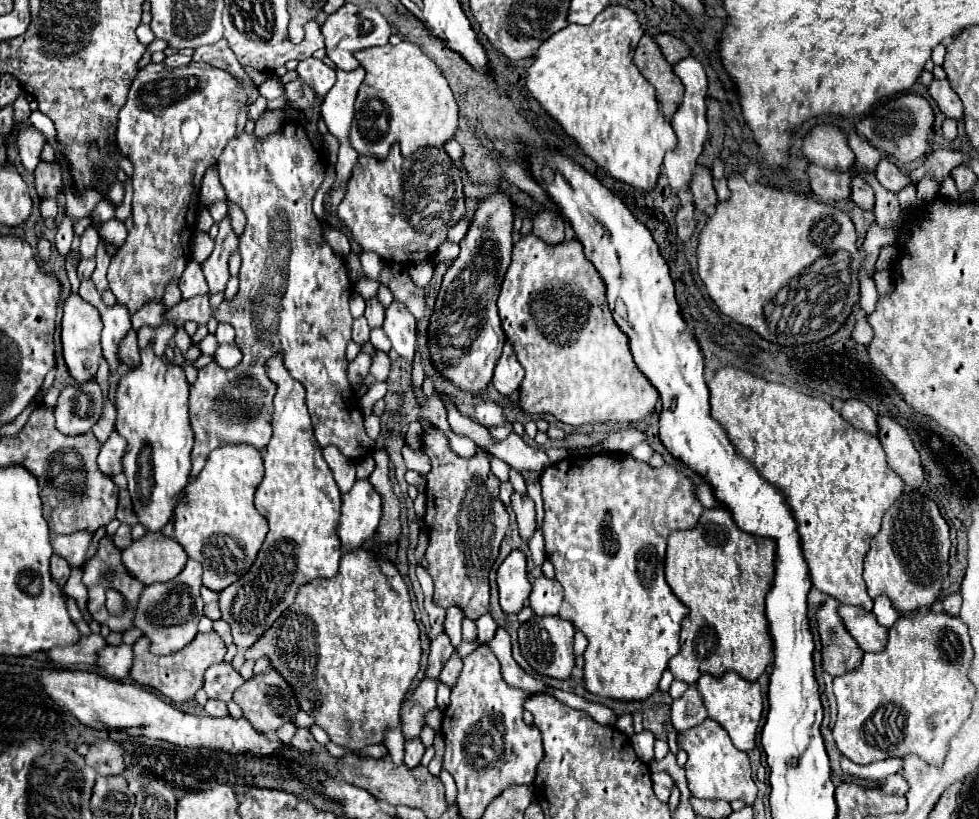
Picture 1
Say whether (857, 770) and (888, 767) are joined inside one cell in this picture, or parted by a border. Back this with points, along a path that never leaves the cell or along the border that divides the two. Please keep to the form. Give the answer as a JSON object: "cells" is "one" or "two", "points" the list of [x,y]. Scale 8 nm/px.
{"cells":"one","points":[[872,772]]}

